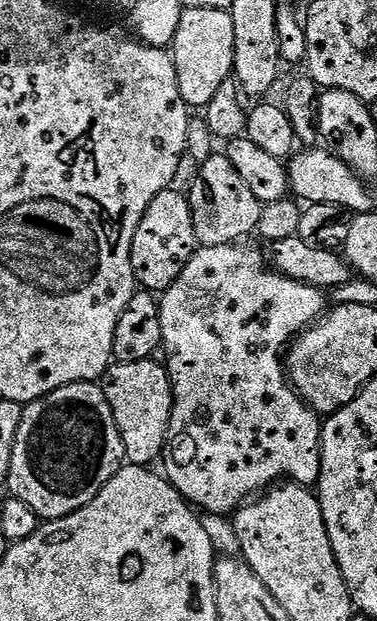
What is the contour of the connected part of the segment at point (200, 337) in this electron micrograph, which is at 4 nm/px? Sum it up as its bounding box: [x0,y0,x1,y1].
[159,242,325,516]

